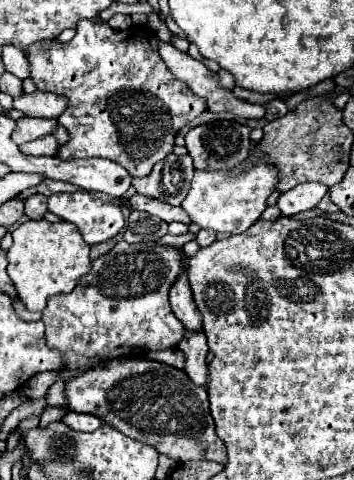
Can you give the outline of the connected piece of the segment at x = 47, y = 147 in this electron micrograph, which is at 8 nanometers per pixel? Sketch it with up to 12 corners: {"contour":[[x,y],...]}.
{"contour":[[54,135],[20,145],[24,155],[58,155]]}

